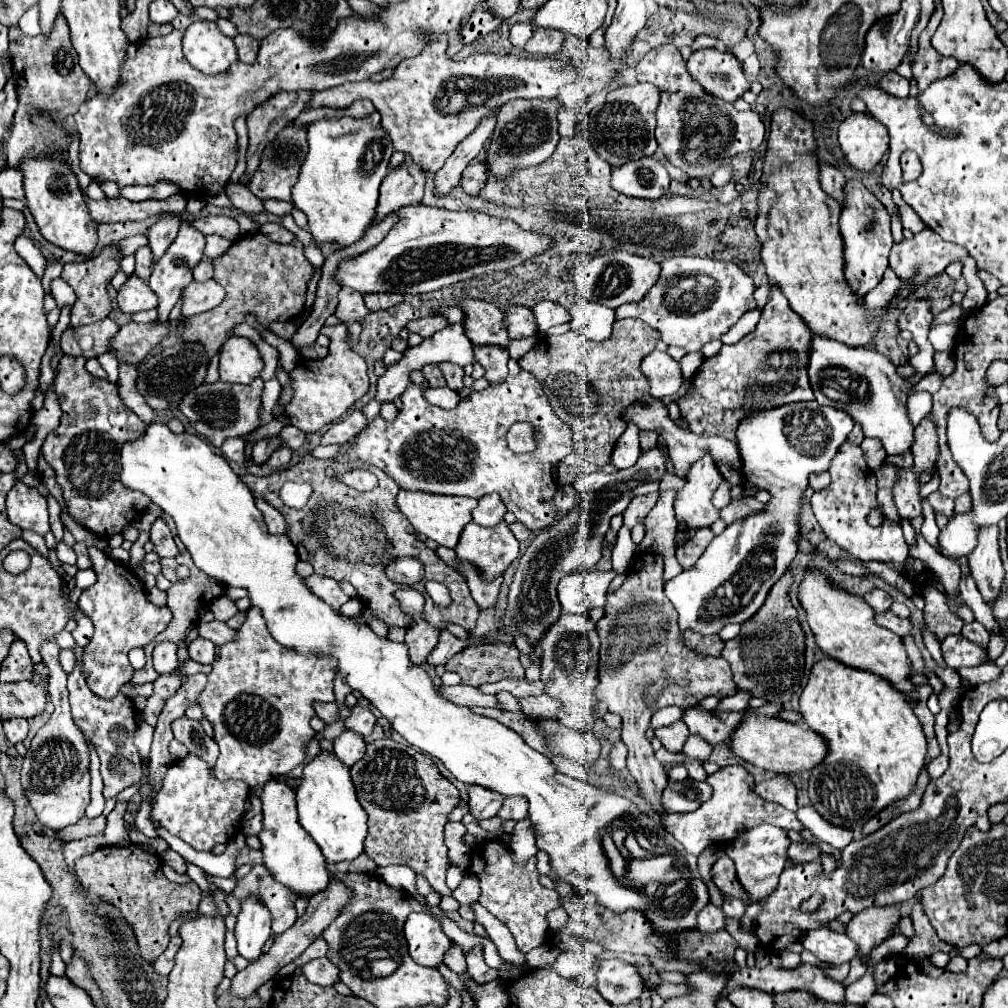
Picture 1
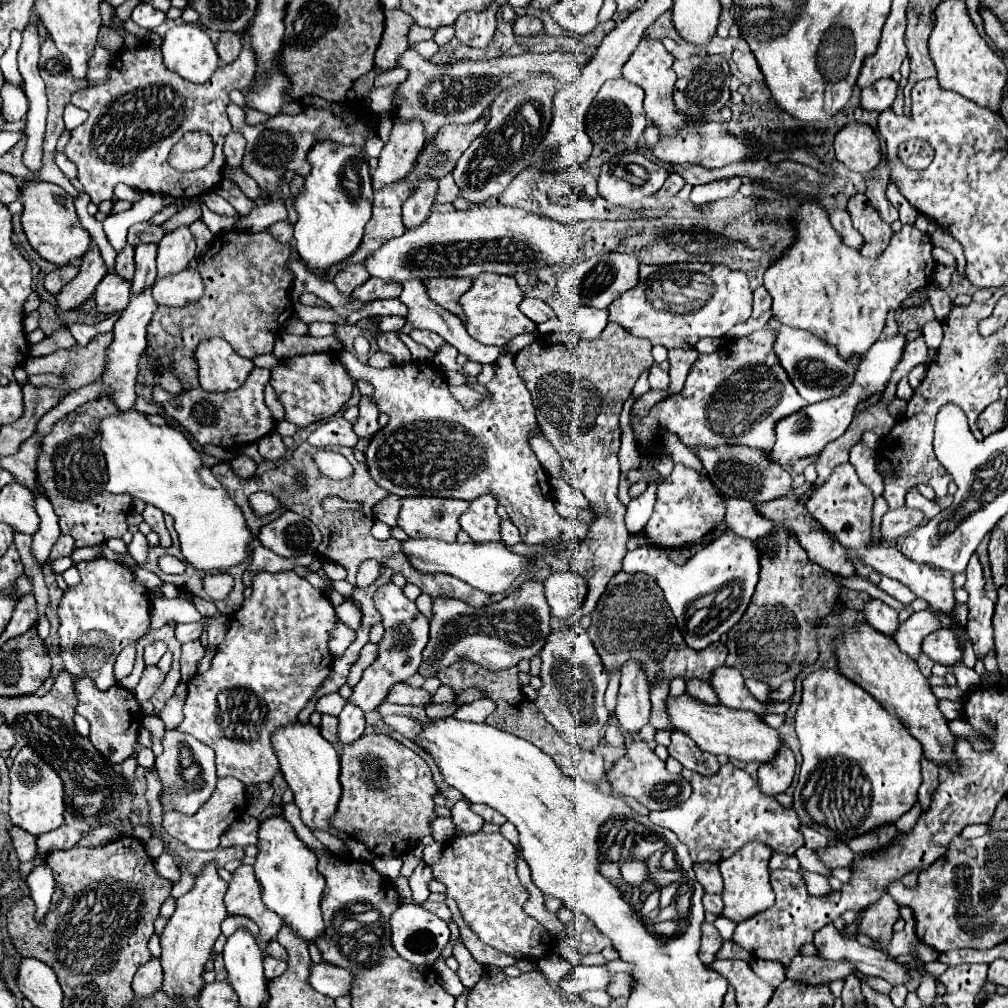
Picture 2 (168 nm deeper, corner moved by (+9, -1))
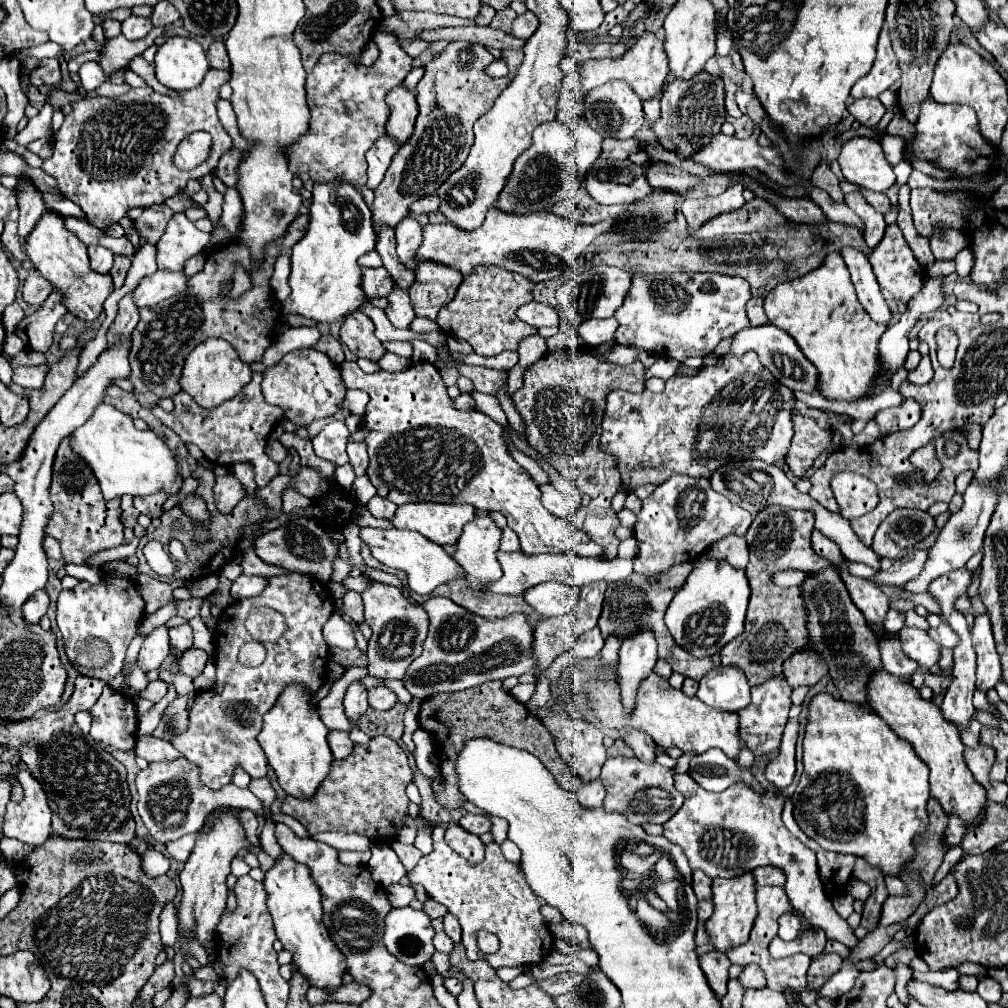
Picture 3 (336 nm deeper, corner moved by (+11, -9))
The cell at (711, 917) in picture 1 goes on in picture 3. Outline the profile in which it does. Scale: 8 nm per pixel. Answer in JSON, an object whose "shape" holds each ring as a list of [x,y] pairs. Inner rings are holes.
{"shape":[[[711,950],[711,952],[705,952],[701,958],[701,968],[709,980],[709,986],[711,990],[721,998],[725,992],[727,992],[727,970],[729,970],[729,958],[723,954],[723,952],[717,952],[717,950]]]}

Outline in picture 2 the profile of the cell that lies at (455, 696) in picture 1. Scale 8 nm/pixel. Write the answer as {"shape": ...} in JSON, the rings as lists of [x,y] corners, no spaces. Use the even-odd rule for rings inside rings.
{"shape":[[[395,684],[391,686],[391,692],[387,694],[387,702],[393,704],[431,704],[431,694],[423,688],[411,688],[407,684]]]}

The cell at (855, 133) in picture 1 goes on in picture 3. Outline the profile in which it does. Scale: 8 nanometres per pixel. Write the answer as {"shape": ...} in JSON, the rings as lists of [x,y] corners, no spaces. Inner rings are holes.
{"shape":[[[867,136],[849,138],[839,154],[845,180],[873,192],[885,192],[895,184],[893,168],[887,164],[881,144]]]}

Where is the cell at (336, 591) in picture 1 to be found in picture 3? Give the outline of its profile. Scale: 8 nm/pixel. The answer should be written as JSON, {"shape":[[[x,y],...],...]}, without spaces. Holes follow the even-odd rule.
{"shape":[[[293,572],[287,576],[269,578],[269,586],[257,598],[235,602],[219,616],[215,630],[215,686],[211,690],[197,692],[195,702],[189,710],[187,730],[171,738],[175,750],[185,754],[187,760],[195,762],[201,768],[205,786],[217,790],[229,784],[237,766],[241,766],[253,780],[267,776],[267,758],[263,756],[257,742],[257,734],[263,726],[263,716],[273,708],[273,704],[277,704],[277,698],[289,684],[305,686],[307,694],[315,694],[325,684],[329,648],[321,636],[321,628],[331,614],[333,600],[323,584],[313,580],[311,576]],[[253,638],[265,642],[263,646],[267,648],[267,658],[261,666],[247,668],[239,664],[237,652],[245,642],[251,642]]]}

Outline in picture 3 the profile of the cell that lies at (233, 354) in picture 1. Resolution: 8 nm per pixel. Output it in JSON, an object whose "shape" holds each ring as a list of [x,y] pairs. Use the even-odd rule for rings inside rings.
{"shape":[[[209,338],[209,340],[201,342],[187,356],[185,366],[183,366],[183,376],[181,376],[181,388],[185,392],[189,392],[199,406],[213,408],[213,406],[221,404],[223,400],[237,396],[245,388],[245,384],[251,382],[251,376],[253,376],[251,368],[239,360],[237,352],[231,348],[229,342]]]}

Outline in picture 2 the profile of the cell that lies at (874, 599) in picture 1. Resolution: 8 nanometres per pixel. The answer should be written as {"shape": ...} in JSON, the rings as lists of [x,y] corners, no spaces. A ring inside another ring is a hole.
{"shape":[[[869,600],[863,608],[867,622],[881,634],[887,634],[893,638],[895,628],[899,628],[899,618],[897,618],[897,610],[889,608],[887,604],[883,604],[881,600]]]}

